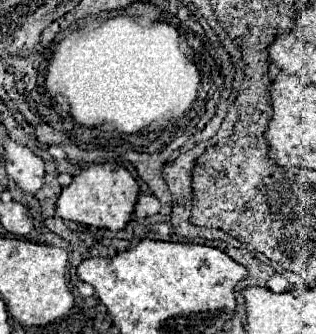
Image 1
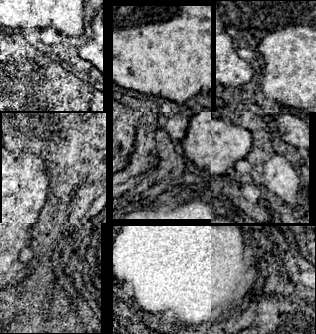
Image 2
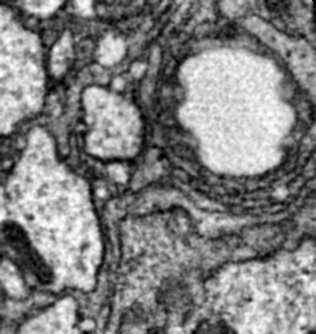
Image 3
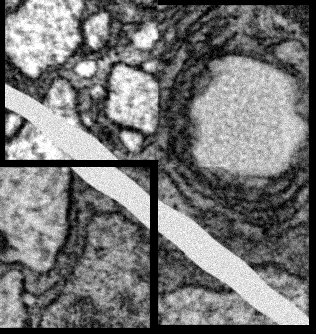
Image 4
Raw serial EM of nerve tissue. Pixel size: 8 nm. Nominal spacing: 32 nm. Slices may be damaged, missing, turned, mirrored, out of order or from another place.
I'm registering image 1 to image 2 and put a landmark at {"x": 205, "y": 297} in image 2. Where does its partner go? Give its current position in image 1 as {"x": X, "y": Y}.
{"x": 104, "y": 45}

